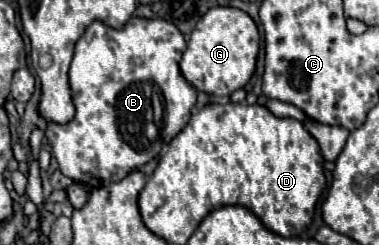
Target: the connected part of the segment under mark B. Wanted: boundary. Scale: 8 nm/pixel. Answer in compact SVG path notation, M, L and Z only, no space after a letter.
M133 16L121 30L109 28L109 26L105 26L103 22L93 22L93 24L85 30L85 34L83 34L83 36L77 40L77 44L75 44L75 56L73 56L71 70L69 70L69 82L71 82L71 90L73 90L71 94L73 94L73 102L75 102L75 108L77 108L75 118L73 118L73 122L69 122L69 124L65 124L65 126L49 124L49 128L47 128L47 132L45 132L47 140L51 142L53 154L55 154L57 162L59 162L59 168L61 168L61 172L63 172L65 176L69 176L69 178L75 180L75 182L83 182L83 184L87 184L87 186L91 186L91 188L97 186L97 184L99 184L99 186L107 186L107 184L119 182L119 180L125 178L131 170L135 170L135 168L147 164L149 160L153 160L153 158L161 152L161 148L163 148L165 144L169 144L169 142L181 132L181 128L185 126L185 122L187 122L189 116L191 116L191 108L193 108L195 102L197 102L197 90L195 90L193 86L189 86L189 82L185 82L185 78L183 78L181 70L179 70L179 60L181 60L183 50L185 50L185 38L183 38L183 34L177 30L177 26L173 26L171 22L165 22L163 18L145 20L145 18Z

